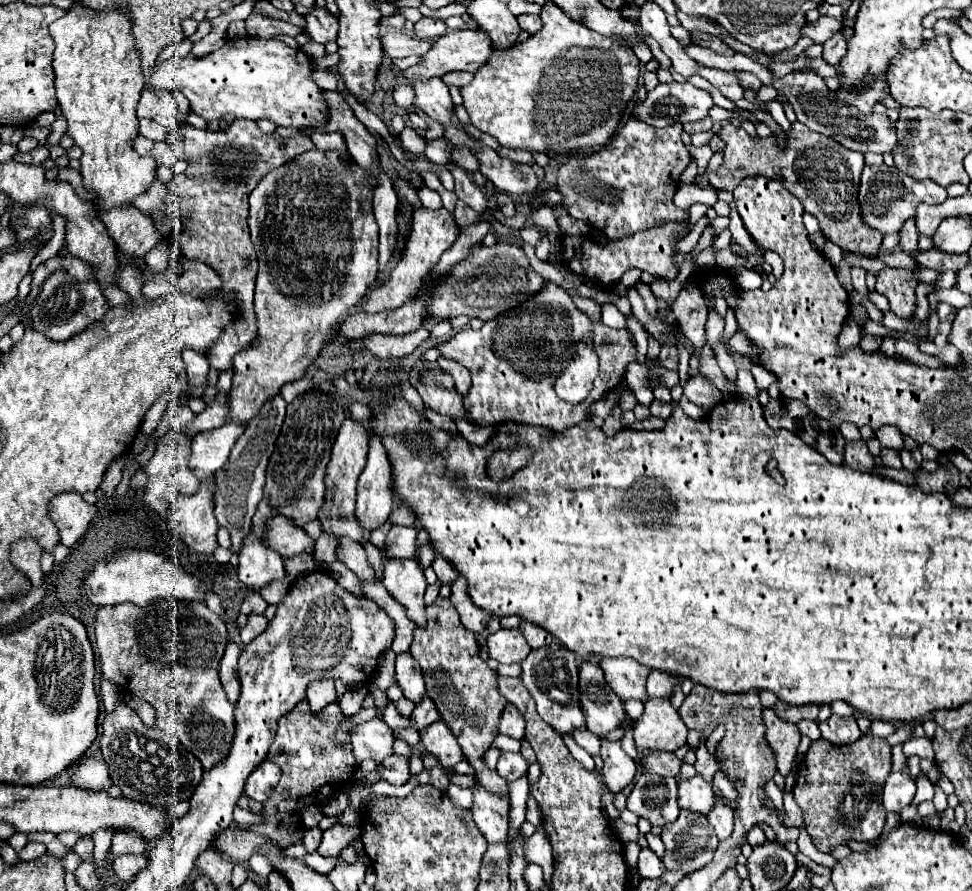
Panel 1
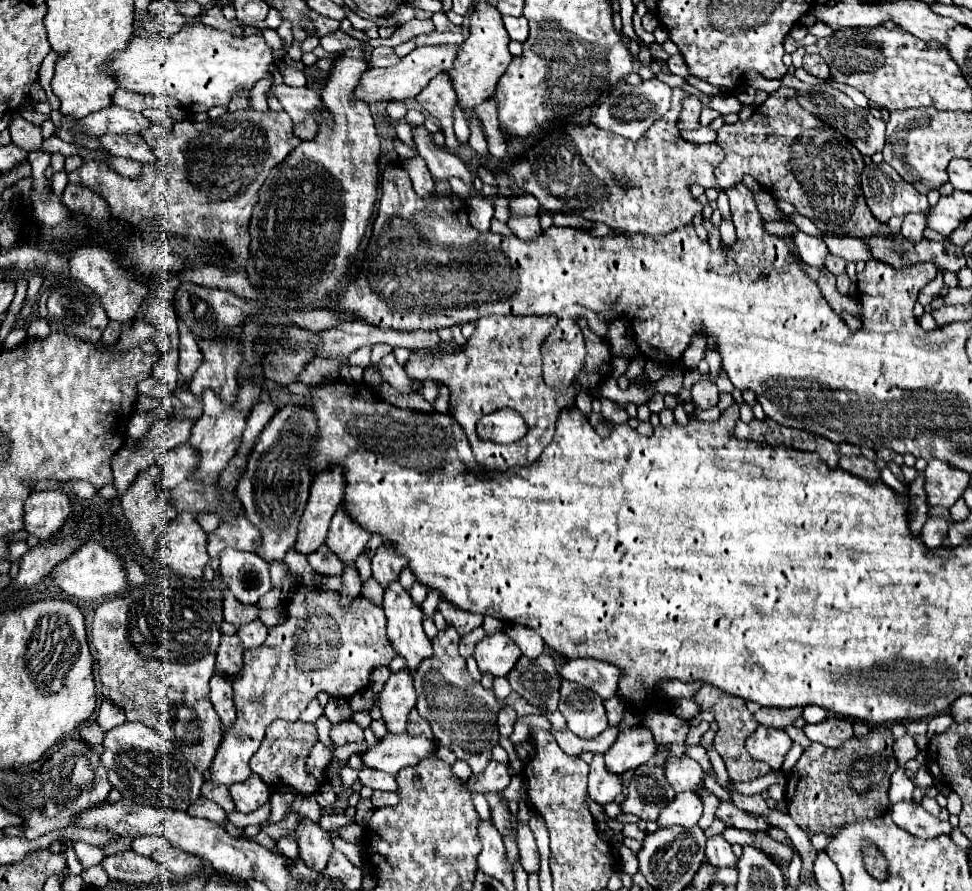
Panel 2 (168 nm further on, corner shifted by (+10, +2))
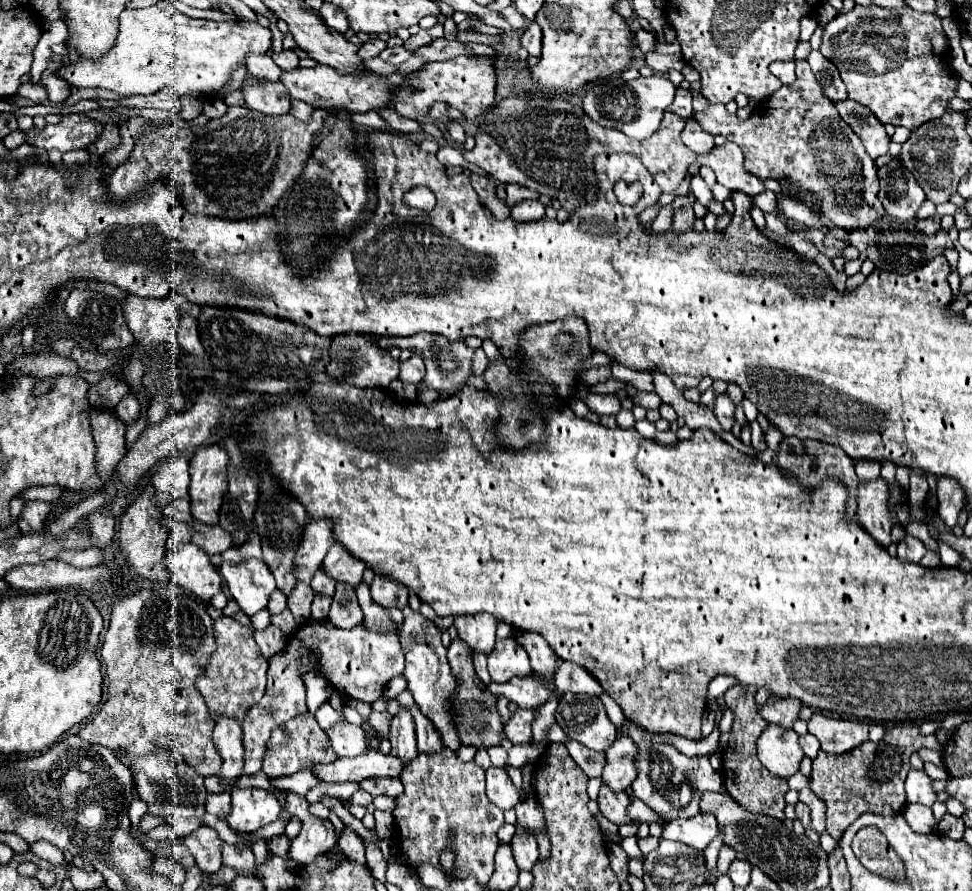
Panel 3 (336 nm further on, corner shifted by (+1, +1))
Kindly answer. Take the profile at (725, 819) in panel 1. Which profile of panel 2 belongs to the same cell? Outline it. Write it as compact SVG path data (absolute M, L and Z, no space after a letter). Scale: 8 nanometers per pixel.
M715 834L707 840L707 860L711 864L715 864L717 868L737 864L737 858L731 850L731 844L723 838L723 834Z

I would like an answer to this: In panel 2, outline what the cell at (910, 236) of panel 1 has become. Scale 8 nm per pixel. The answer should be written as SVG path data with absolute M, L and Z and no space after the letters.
M927 212L921 214L907 214L901 226L901 234L907 240L913 240L913 244L917 244L917 240L923 240L923 230L925 230L925 218Z

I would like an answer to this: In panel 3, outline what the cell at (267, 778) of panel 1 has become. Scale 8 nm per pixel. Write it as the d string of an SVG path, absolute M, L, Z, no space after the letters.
M232 789L232 813L228 825L234 833L254 833L280 817L282 805L266 789Z

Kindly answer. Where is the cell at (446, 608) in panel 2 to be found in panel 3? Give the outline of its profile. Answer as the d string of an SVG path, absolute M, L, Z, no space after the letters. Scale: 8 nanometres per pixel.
M488 613L462 615L462 617L456 617L456 621L454 621L454 627L458 629L460 639L470 649L474 649L478 653L486 653L486 655L494 649L496 625L498 625L498 621Z

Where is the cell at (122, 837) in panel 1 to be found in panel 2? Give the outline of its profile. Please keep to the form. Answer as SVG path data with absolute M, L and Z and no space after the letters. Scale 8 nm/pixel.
M139 836L131 842L131 850L141 856L153 856L155 850L163 848L167 842L161 836Z

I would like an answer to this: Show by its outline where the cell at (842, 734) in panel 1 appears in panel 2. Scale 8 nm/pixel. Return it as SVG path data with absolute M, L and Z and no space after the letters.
M829 716L819 724L807 724L803 730L811 742L821 742L823 746L829 748L839 748L845 740L853 738L851 720L837 716Z

